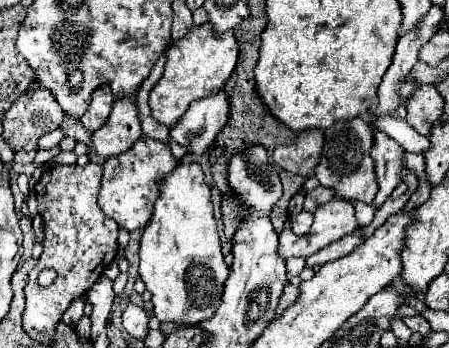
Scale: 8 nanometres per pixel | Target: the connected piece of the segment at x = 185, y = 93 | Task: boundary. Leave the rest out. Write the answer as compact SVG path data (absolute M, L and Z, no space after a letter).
M211 23L203 25L193 25L167 53L167 65L163 77L157 81L157 85L151 89L149 95L149 107L153 117L167 125L173 127L189 109L191 101L209 97L211 93L219 93L229 75L233 73L237 65L237 55L239 55L239 41L233 31L225 33L215 33Z

